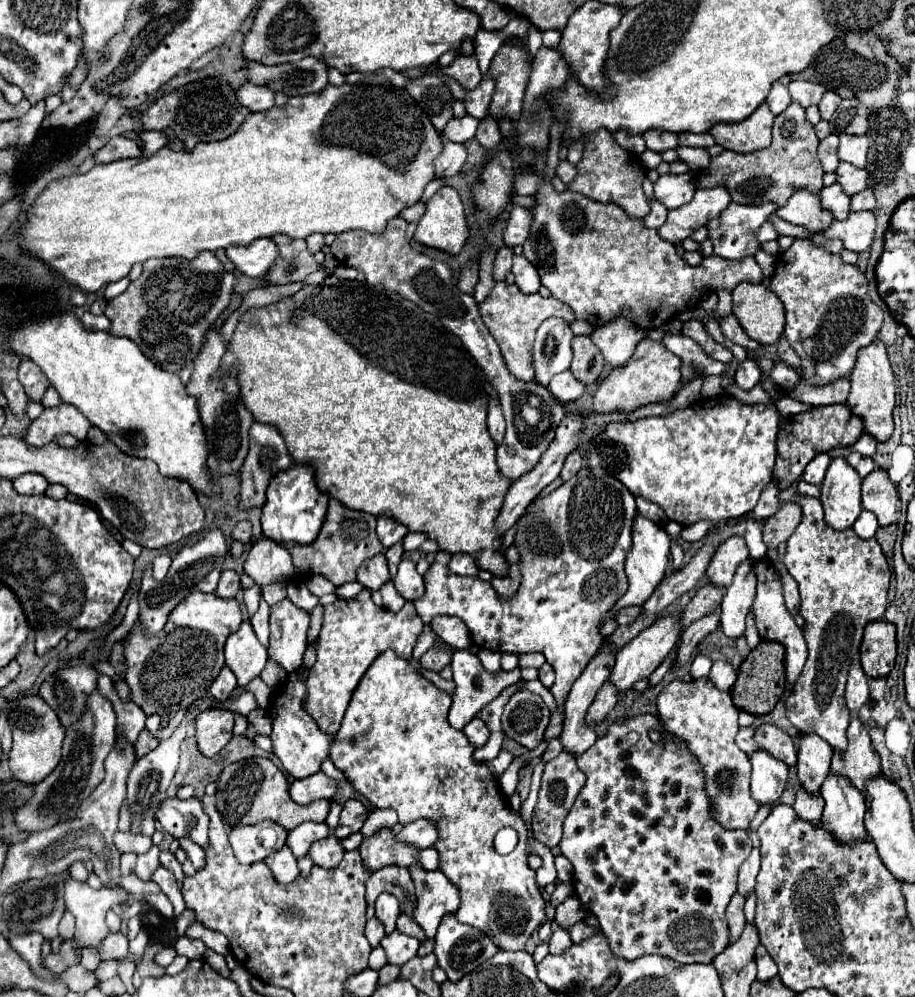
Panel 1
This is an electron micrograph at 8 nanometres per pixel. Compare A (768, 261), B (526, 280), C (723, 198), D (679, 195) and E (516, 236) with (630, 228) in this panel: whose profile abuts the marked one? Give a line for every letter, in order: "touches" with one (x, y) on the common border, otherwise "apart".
A: touches (759, 266)
B: touches (534, 266)
C: touches (664, 239)
D: apart
E: touches (530, 226)

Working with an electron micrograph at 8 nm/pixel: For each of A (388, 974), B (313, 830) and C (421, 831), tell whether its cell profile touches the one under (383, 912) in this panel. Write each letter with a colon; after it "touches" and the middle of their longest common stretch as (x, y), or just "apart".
A: apart
B: apart
C: apart

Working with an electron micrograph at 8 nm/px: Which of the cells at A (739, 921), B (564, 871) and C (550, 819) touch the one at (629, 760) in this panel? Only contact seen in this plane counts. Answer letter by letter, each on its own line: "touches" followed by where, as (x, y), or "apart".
A: touches (726, 919)
B: touches (571, 865)
C: touches (575, 800)

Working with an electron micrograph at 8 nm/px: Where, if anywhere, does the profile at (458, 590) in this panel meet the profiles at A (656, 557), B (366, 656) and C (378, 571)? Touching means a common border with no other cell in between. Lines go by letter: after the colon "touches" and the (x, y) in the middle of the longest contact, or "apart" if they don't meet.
A: touches (624, 568)
B: touches (417, 614)
C: apart

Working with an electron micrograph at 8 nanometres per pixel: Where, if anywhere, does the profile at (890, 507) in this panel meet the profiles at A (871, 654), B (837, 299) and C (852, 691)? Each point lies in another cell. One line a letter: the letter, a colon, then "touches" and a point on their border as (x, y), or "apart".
A: apart
B: apart
C: apart

